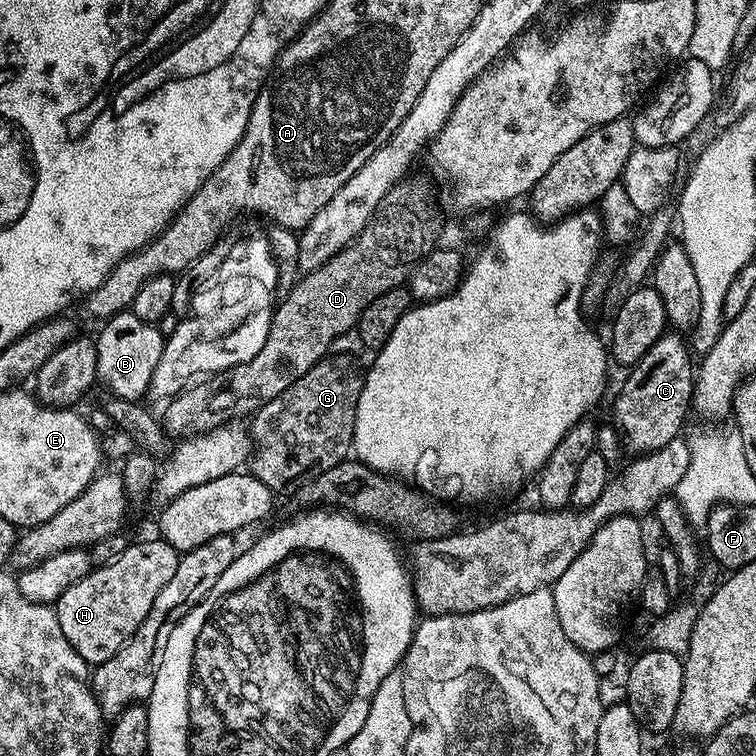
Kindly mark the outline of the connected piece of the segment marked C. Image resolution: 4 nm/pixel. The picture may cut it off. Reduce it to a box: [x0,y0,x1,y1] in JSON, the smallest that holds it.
[612,332,695,455]

